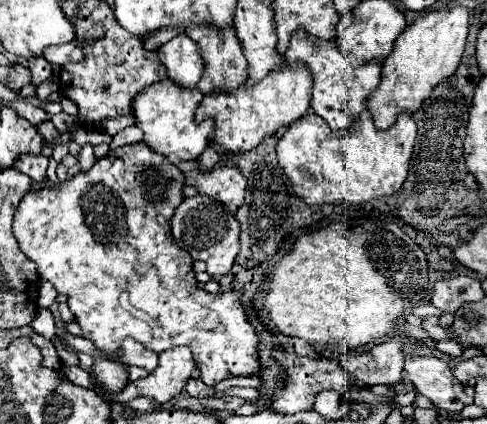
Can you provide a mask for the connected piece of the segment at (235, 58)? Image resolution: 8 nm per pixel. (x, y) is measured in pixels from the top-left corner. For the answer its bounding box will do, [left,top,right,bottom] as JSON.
[186,27,246,95]

